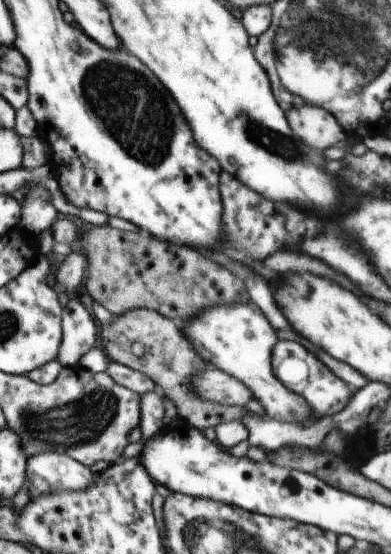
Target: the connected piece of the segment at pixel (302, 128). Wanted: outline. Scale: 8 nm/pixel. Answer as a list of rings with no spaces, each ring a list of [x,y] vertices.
[[[304,105],[291,108],[287,121],[292,132],[316,150],[326,150],[328,146],[343,146],[349,138],[334,116],[323,108]]]

